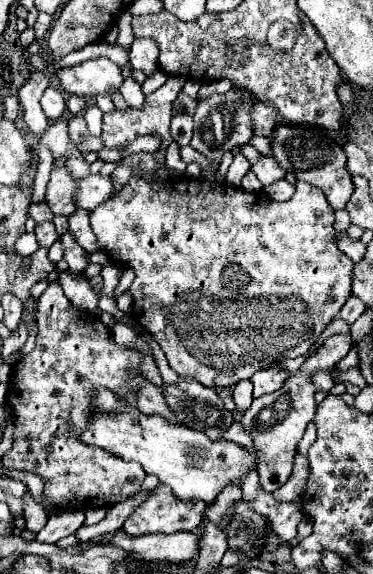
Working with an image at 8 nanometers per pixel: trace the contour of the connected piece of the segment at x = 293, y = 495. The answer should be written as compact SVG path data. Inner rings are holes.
M303 454L295 456L295 466L293 466L293 474L289 476L289 480L285 482L285 486L281 486L273 496L279 502L297 502L301 500L303 492L305 492L305 484L307 484L307 476L309 476L309 460Z

